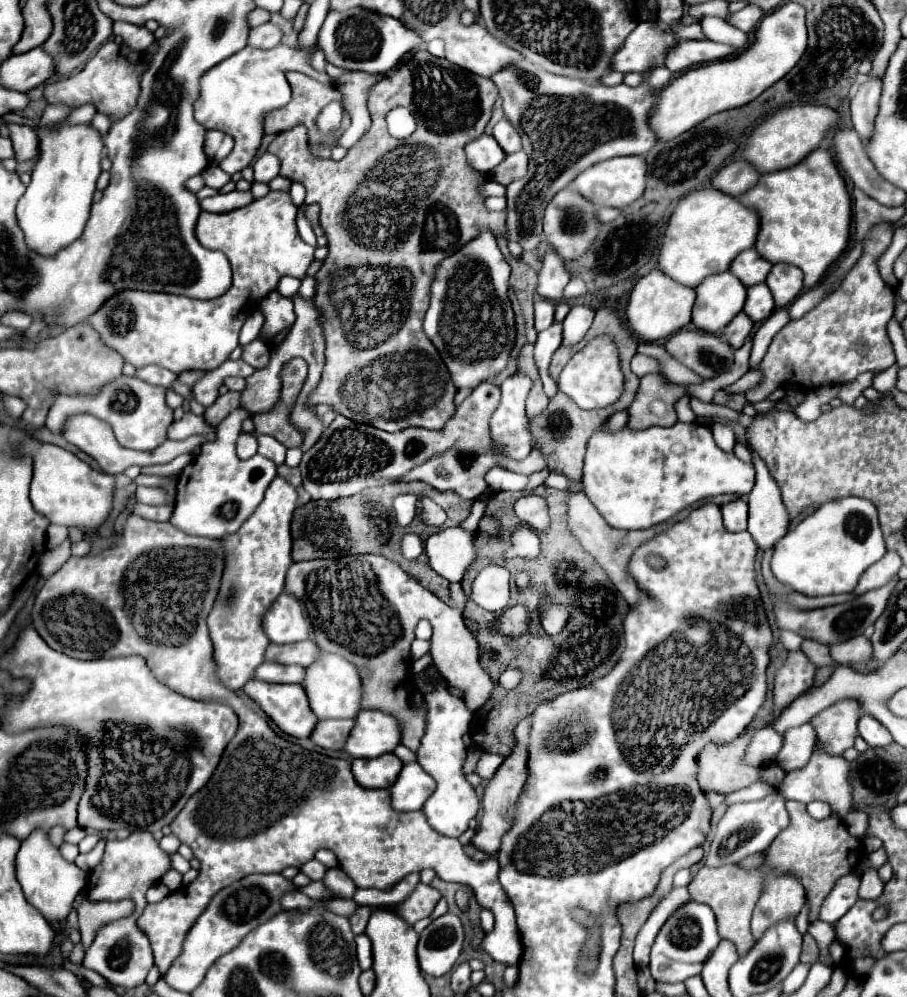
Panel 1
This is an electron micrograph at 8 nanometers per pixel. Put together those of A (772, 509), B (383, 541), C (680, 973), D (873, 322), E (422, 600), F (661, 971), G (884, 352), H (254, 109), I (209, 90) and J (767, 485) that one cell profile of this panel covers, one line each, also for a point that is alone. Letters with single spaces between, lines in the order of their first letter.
A J
B
C F
D G
E
H I

